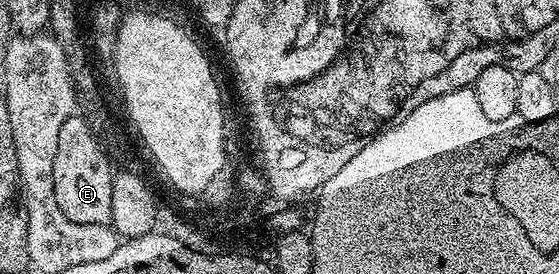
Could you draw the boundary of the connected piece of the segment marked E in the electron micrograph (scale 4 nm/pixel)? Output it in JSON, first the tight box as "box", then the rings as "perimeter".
{"box":[55,114,114,224],"perimeter":[[[74,114],[67,118],[67,122],[63,122],[63,127],[59,129],[59,150],[55,150],[55,202],[59,202],[59,210],[63,210],[63,214],[67,214],[67,218],[71,218],[71,222],[83,222],[84,224],[109,224],[111,218],[111,182],[113,181],[114,165],[111,163],[110,157],[106,155],[106,150],[102,145],[102,141],[98,135],[93,132],[88,121],[80,114]]]}

